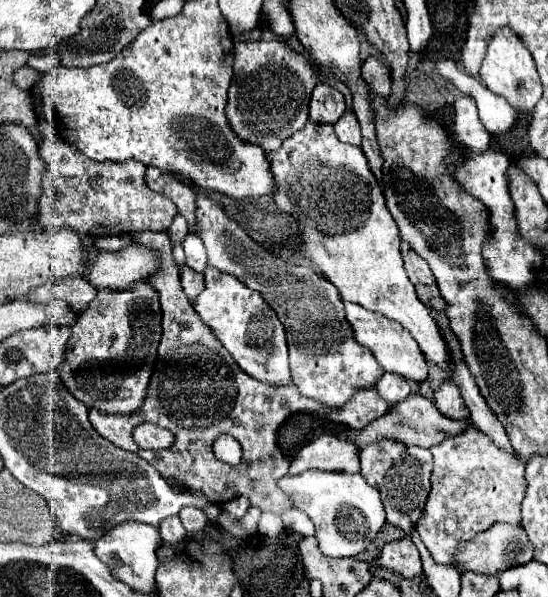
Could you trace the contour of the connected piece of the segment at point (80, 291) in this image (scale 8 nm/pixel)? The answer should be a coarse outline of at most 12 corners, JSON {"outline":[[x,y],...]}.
{"outline":[[52,282],[40,286],[28,300],[62,298],[78,312],[94,300],[96,288],[82,282]]}

